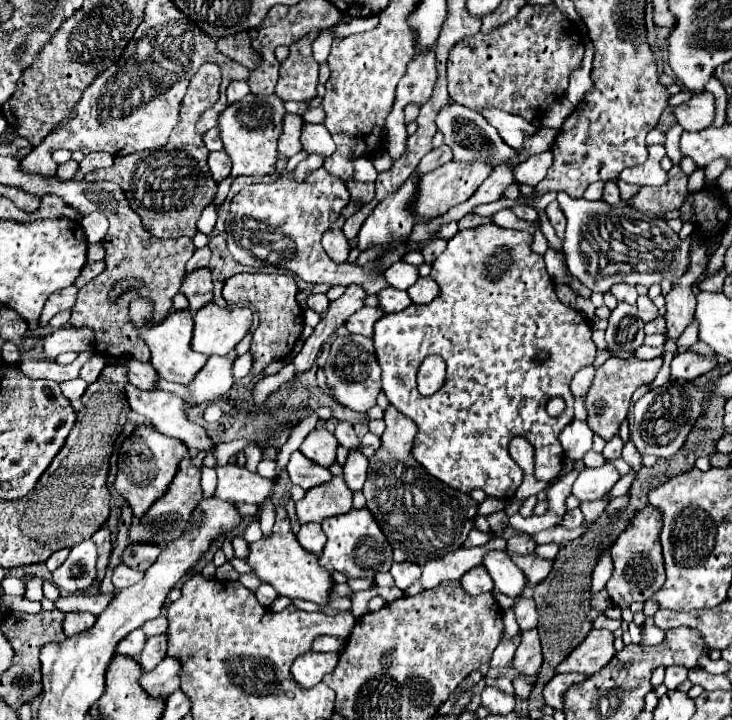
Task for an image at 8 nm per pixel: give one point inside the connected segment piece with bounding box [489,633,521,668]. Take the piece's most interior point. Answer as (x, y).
(503, 654)

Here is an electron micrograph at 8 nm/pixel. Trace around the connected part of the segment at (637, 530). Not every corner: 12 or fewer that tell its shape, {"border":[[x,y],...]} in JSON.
{"border":[[649,504],[611,548],[613,604],[663,586],[661,510]]}

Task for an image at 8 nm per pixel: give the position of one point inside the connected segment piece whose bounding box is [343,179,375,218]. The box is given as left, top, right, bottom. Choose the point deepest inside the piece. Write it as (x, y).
(361, 192)

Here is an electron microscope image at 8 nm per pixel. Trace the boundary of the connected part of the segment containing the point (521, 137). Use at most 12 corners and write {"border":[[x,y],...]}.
{"border":[[497,108],[481,114],[515,150],[539,128],[519,116]]}

